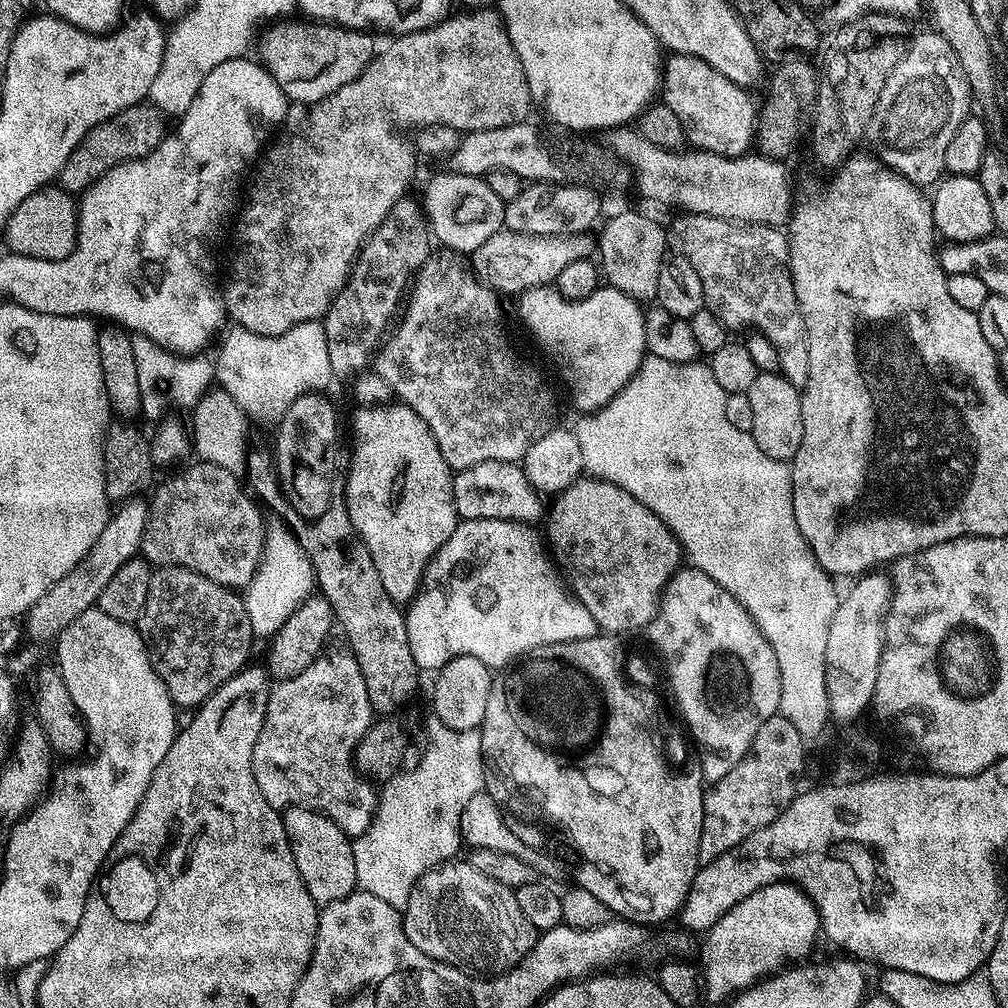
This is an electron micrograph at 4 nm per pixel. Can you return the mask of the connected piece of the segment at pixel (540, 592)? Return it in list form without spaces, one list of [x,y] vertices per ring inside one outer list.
[[[460,520],[457,523],[454,534],[450,534],[450,538],[446,538],[446,542],[432,557],[428,569],[424,572],[424,578],[420,581],[420,591],[416,593],[416,599],[411,601],[406,610],[410,650],[413,654],[413,662],[420,670],[426,670],[426,668],[438,670],[446,662],[459,656],[473,656],[488,665],[489,668],[500,670],[532,648],[550,646],[558,642],[574,642],[597,635],[598,629],[590,610],[586,610],[586,606],[582,606],[582,602],[576,599],[566,587],[557,565],[546,555],[546,544],[541,533],[539,536],[532,528],[535,527],[531,523],[518,520]]]

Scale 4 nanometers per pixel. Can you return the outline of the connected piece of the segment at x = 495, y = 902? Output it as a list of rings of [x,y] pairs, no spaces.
[[[467,859],[439,864],[418,878],[403,908],[404,933],[422,954],[484,978],[501,975],[531,950],[538,930],[522,914],[513,889],[486,878]]]

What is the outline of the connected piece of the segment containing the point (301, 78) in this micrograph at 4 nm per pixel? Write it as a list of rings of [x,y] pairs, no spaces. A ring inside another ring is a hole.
[[[276,22],[259,39],[259,59],[278,82],[289,101],[310,105],[334,94],[342,86],[354,82],[366,70],[366,66],[378,54],[378,44],[367,31],[342,28],[323,22],[304,24],[282,24]]]

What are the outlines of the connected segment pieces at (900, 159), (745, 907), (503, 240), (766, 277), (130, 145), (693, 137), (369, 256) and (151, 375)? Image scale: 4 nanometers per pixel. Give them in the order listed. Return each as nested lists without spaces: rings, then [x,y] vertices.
[[[935,30],[927,31],[907,45],[904,57],[886,78],[864,131],[871,155],[917,186],[932,186],[941,179],[946,146],[970,112],[970,89],[950,42]]]
[[[781,882],[754,890],[750,898],[742,898],[738,906],[726,910],[706,933],[708,941],[701,946],[698,959],[703,995],[727,1001],[793,962],[803,961],[812,948],[812,928],[820,928],[820,915],[803,887]]]
[[[501,230],[495,232],[478,250],[470,253],[472,268],[470,272],[481,285],[497,294],[513,292],[519,294],[528,288],[543,288],[551,285],[570,266],[570,262],[585,259],[589,255],[588,247],[593,247],[591,235],[578,236],[530,236]]]
[[[680,214],[672,232],[670,228],[670,244],[702,278],[706,307],[730,330],[745,327],[766,334],[778,350],[782,375],[795,388],[804,389],[810,374],[810,346],[788,268],[787,235],[771,224],[737,224],[713,216]]]
[[[141,102],[111,116],[106,122],[89,130],[82,142],[72,151],[58,177],[59,187],[66,192],[83,194],[110,170],[131,160],[143,160],[164,141],[166,116],[151,102]]]
[[[672,54],[662,72],[662,103],[678,114],[678,122],[682,122],[687,143],[693,149],[731,158],[743,156],[756,138],[758,108],[739,86],[718,74],[705,60]]]
[[[401,198],[392,207],[390,214],[386,214],[386,218],[382,223],[372,231],[371,236],[369,236],[363,248],[360,249],[360,254],[356,257],[356,263],[352,265],[352,273],[348,276],[347,284],[332,299],[331,306],[322,317],[333,377],[352,376],[351,378],[356,378],[369,371],[374,357],[380,352],[398,313],[401,311],[402,301],[405,299],[416,273],[430,259],[430,253],[428,253],[430,229],[425,217],[422,215],[421,205],[417,201],[415,204],[414,201],[408,199]]]
[[[132,336],[134,363],[137,364],[137,381],[140,400],[140,411],[144,418],[156,420],[165,419],[174,410],[189,411],[203,399],[206,390],[215,383],[215,361],[207,355],[196,354],[183,356],[159,346],[145,336]]]

